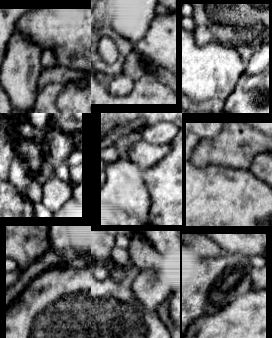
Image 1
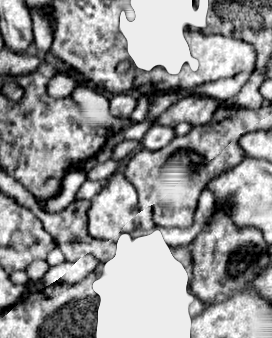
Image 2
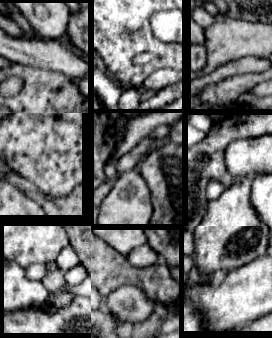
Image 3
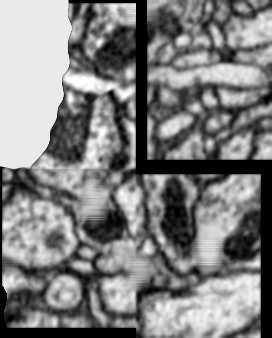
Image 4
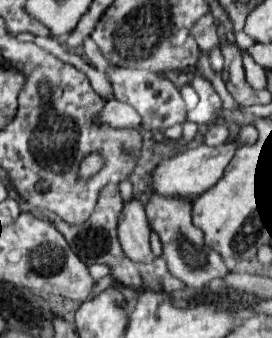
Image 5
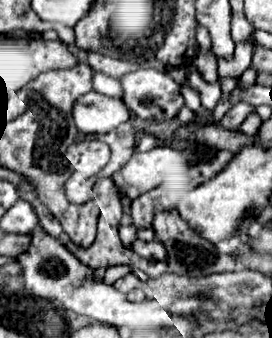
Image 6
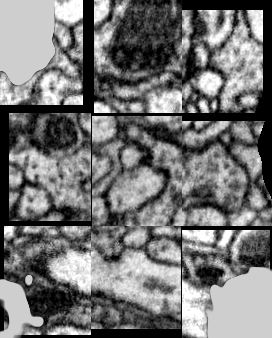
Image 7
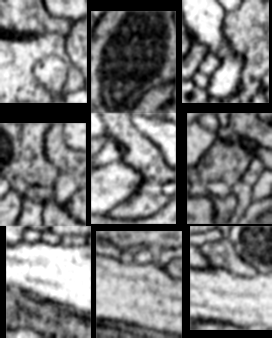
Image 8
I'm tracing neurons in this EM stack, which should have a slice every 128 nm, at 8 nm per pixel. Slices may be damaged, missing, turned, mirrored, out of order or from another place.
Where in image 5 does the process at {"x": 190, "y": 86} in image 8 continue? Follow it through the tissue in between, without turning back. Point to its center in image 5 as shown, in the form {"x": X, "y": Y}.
{"x": 158, "y": 101}

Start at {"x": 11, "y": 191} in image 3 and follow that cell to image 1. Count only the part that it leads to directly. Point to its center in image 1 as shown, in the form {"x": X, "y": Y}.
{"x": 19, "y": 230}

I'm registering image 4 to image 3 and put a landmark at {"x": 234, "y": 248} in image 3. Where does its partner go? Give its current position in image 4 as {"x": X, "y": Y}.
{"x": 228, "y": 254}

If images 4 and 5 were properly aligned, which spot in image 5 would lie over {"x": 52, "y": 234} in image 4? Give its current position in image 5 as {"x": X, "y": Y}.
{"x": 42, "y": 251}

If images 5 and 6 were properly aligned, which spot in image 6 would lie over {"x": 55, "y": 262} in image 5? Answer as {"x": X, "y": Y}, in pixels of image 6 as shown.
{"x": 61, "y": 270}

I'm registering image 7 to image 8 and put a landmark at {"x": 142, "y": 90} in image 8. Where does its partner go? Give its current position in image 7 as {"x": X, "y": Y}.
{"x": 151, "y": 79}

